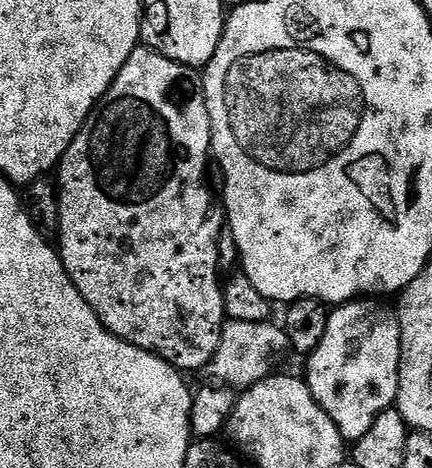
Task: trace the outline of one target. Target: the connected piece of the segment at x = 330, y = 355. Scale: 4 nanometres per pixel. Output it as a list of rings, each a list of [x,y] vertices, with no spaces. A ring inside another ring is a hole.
[[[355,300],[335,305],[324,340],[305,359],[304,380],[312,396],[348,444],[358,442],[372,428],[372,420],[398,401],[402,333],[397,313],[378,302]]]

